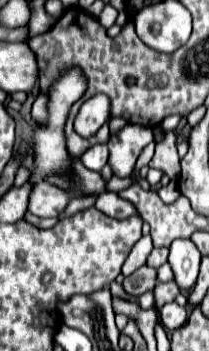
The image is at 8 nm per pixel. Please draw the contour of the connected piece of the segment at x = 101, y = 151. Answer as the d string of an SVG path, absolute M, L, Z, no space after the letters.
M105 143L93 145L93 147L81 157L83 165L85 165L87 169L93 169L93 171L101 171L103 165L107 163L107 159L109 159L109 149L107 149Z

